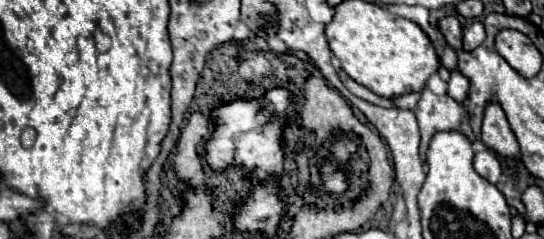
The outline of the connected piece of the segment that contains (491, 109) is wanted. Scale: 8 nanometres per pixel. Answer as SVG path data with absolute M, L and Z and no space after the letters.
M496 101L486 103L484 107L484 119L482 119L482 141L496 151L496 155L500 155L502 159L508 161L506 173L510 173L514 169L512 157L520 151L518 141L508 125L508 119L502 111L502 107Z

